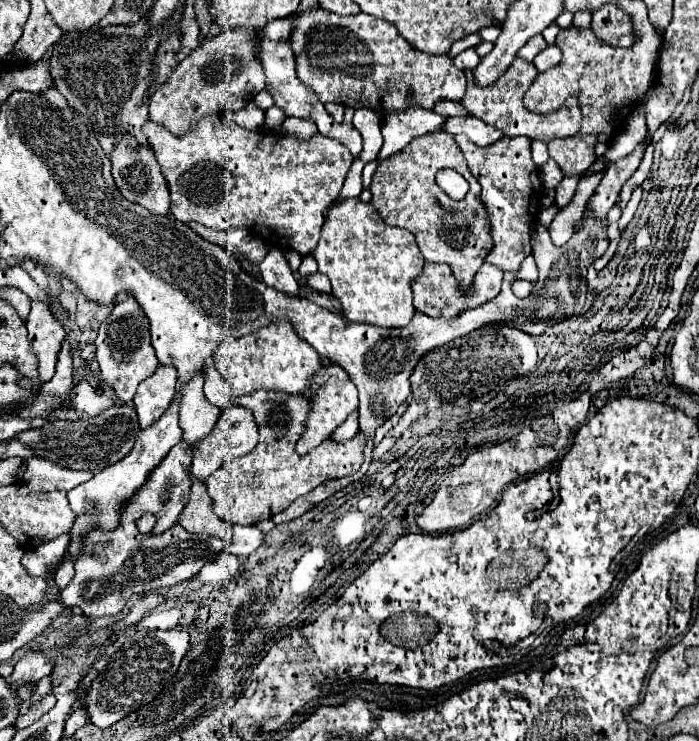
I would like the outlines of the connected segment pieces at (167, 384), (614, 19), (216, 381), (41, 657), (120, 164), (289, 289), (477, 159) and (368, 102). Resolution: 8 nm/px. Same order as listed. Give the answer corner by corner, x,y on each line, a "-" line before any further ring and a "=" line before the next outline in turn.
158,366
152,378
142,380
136,390
136,412
142,428
154,424
172,404
176,394
176,368
=
606,4
604,8
592,12
590,28
592,32
596,32
596,38
604,44
624,48
632,46
632,22
616,4
=
210,364
206,368
206,382
204,382
204,396
210,404
218,406
220,410
224,410
232,398
232,392
228,388
228,382
220,376
218,368
214,364
=
28,652
20,662
16,662
12,676
8,678
12,688
20,688
24,684
36,684
40,678
48,676
54,662
42,652
=
124,136
114,152
110,154
112,160
112,176
116,180
116,186
120,190
120,194
134,202
140,204
144,208
148,208
152,214
160,214
160,216
168,216
170,214
170,192
168,192
168,184
160,172
160,166
154,158
154,152
150,146
140,144
136,138
132,136
=
272,248
266,254
266,258
260,262
260,276
262,276
264,284
268,284
270,288
276,288
278,292
292,294
292,296
298,296
298,292
300,292
298,280
294,276
284,252
278,248
=
460,134
456,136
456,142
468,162
470,172
482,186
482,204
490,218
490,236
494,246
484,262
496,264
502,272
518,272
524,258
532,252
532,224
540,212
540,200
544,196
538,166
534,164
530,154
532,140
528,140
526,136
504,136
498,142
480,148
=
318,6
312,10
300,12
294,18
292,28
294,28
292,38
294,38
298,80
304,86
312,88
324,104
336,102
336,104
344,104
344,106
352,106
352,108
358,108
358,104
362,104
362,106
374,108
384,118
392,110
404,108
410,90
412,90
412,100
428,110
434,106
434,102
438,102
442,98
458,102
464,96
464,88
466,88
464,72
452,64
450,56
446,56
446,54
430,56
430,54
424,54
424,52
412,48
398,34
394,24
388,24
386,20
380,20
376,16
368,16
364,12
360,12
356,16
338,16
338,14
332,14

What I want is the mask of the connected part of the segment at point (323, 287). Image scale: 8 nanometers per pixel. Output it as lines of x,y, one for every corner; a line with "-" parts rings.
316,272
316,274
308,274
308,276
304,276
304,282
306,282
306,286
308,288
312,288
312,290
318,290
318,292
329,294
331,293
331,284
326,275

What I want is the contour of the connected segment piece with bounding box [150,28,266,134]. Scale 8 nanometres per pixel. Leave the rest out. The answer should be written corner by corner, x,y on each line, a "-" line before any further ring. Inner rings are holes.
236,28
224,30
214,38
206,38
174,68
162,88
152,94
150,120
162,124
172,134
184,134
192,130
204,116
222,112
236,100
254,98
266,86
266,76
256,60
256,50
252,44
254,36
256,34
252,30

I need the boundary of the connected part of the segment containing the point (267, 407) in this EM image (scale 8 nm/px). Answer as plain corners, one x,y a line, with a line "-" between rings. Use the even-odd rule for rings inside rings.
258,390
246,396
232,398
232,402
244,404
254,412
260,430
260,442
254,448
254,458
246,458
246,474
210,474
206,480
214,512
228,524
254,524
262,518
272,518
274,514
290,506
298,496
308,494
326,480
348,476
362,464
362,434
356,434
346,444
324,440
306,456
298,456
294,452
294,444
302,434
302,426
308,414
308,400
302,394
-
222,492
228,492
230,496
242,496
246,500
222,500

